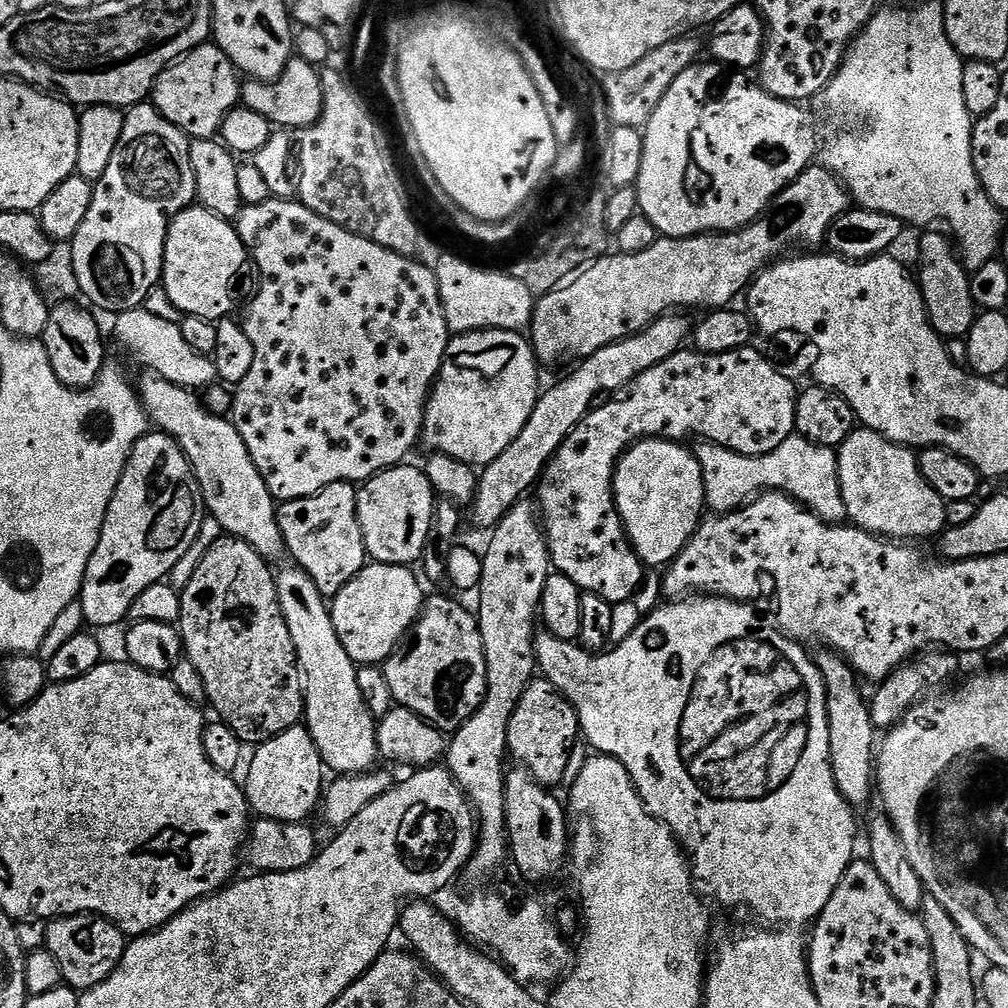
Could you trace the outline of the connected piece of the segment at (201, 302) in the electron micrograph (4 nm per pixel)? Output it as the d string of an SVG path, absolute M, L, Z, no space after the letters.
M193 206L179 212L168 227L164 247L162 292L184 316L197 316L219 322L232 308L232 287L244 268L246 249L236 233L235 223L218 218L210 210Z

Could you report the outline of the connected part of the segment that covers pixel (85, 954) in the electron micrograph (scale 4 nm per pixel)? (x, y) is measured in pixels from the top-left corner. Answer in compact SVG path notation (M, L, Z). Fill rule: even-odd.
M61 916L48 924L46 950L58 958L62 966L63 983L73 990L98 986L120 964L126 947L126 937L115 924L102 916Z

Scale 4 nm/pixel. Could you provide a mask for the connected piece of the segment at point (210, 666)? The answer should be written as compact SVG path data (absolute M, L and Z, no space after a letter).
M227 534L221 535L218 542L214 542L214 546L210 546L206 558L202 558L202 562L198 562L198 570L194 570L194 578L190 578L190 582L180 592L180 601L182 602L182 610L178 621L178 631L180 639L184 642L184 650L186 659L192 663L198 670L198 674L202 674L202 682L206 686L206 700L212 708L217 712L219 719L223 723L230 726L230 730L234 730L234 734L238 734L238 738L243 740L245 745L259 746L265 744L270 738L274 738L278 734L282 734L286 730L297 727L301 723L304 715L304 686L302 683L302 673L300 665L296 658L294 650L294 642L290 638L290 630L286 618L282 614L282 606L278 598L278 590L276 589L276 576L271 572L269 561L258 555L248 543L239 540L236 536Z

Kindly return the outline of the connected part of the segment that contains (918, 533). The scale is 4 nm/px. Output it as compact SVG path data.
M860 426L849 434L844 444L840 445L836 457L842 498L846 502L848 520L855 527L893 542L920 542L916 540L928 540L931 536L936 538L945 531L948 524L948 504L936 493L934 486L926 482L917 453L913 449L895 444L882 434Z

